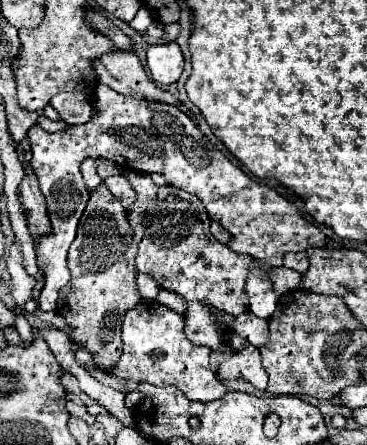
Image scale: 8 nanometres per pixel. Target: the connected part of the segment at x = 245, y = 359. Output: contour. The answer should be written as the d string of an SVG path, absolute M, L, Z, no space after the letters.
M248 346L248 350L240 350L228 358L228 362L218 366L220 378L248 378L254 382L256 388L266 390L268 376L260 364L260 352L254 346Z

